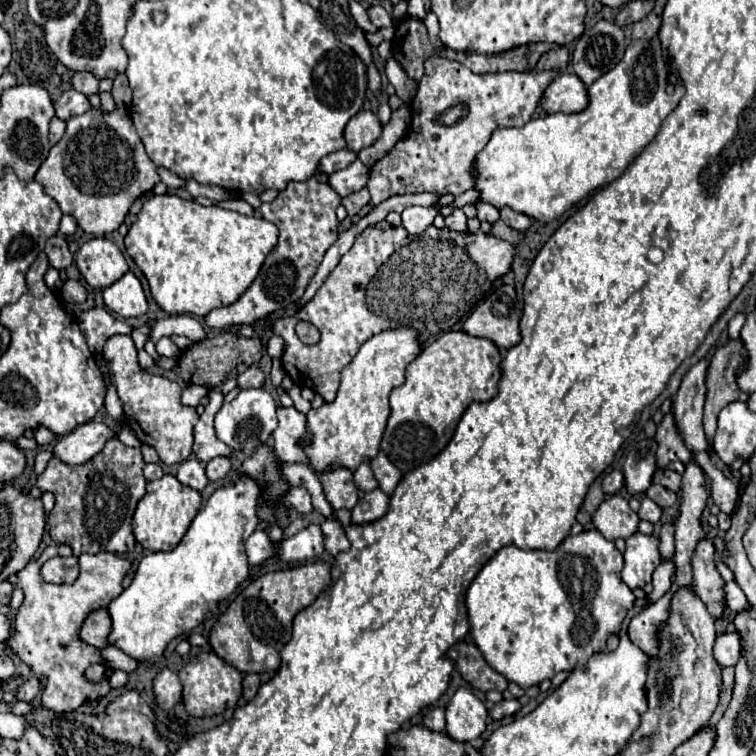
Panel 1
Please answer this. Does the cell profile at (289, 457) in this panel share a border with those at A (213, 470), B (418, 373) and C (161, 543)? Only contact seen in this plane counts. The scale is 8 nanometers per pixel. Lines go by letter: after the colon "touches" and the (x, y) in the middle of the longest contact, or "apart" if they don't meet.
A: apart
B: apart
C: apart

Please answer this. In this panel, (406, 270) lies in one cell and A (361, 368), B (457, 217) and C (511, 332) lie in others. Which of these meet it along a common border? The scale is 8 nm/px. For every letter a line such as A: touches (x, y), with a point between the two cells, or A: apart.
A: touches (364, 342)
B: touches (455, 229)
C: touches (480, 302)

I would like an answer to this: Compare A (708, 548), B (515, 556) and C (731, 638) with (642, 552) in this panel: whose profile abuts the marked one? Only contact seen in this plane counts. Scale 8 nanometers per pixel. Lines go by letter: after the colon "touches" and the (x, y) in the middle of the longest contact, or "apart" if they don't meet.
A: apart
B: touches (620, 574)
C: apart

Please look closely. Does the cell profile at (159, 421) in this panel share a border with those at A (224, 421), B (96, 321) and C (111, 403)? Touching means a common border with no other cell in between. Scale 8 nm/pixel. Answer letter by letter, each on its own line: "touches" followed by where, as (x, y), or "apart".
A: apart
B: touches (110, 337)
C: touches (119, 398)

